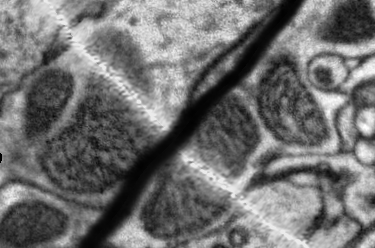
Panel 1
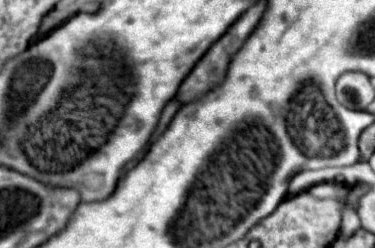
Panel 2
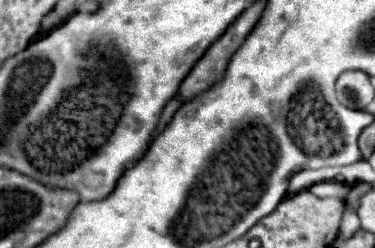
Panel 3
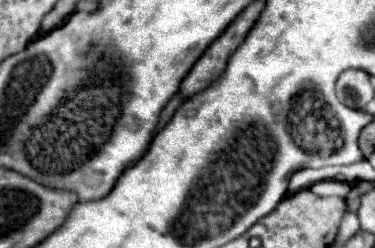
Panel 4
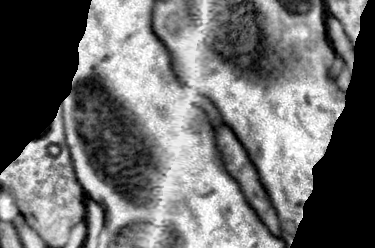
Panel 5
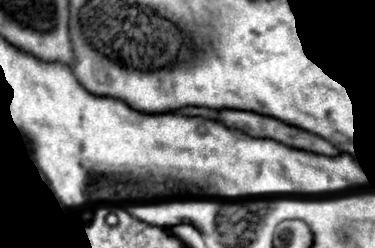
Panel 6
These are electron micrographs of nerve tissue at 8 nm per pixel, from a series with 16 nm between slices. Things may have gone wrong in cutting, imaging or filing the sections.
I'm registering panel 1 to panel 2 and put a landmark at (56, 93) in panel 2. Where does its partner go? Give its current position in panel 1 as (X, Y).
(77, 109)

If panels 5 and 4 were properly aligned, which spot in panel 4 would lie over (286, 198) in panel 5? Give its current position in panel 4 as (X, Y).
(226, 4)

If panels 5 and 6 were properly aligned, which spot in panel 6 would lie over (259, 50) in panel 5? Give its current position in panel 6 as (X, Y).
(186, 35)

